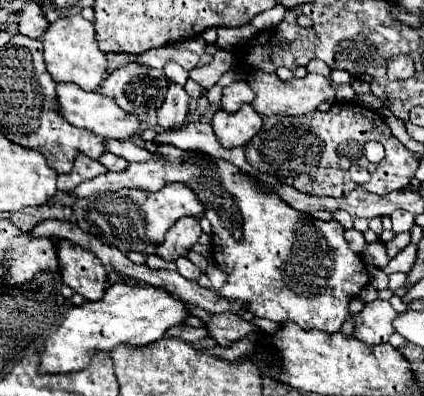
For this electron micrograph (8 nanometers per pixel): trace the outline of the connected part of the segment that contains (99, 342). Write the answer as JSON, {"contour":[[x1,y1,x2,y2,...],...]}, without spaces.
{"contour":[[125,280,115,282,107,288,101,300,73,306,67,312,61,326,45,340,39,368,47,374,83,370,95,350,111,352,119,344,147,346,155,340,161,340,169,328,185,324,187,316,191,316,189,306,177,296,169,294,165,288,129,284]]}

